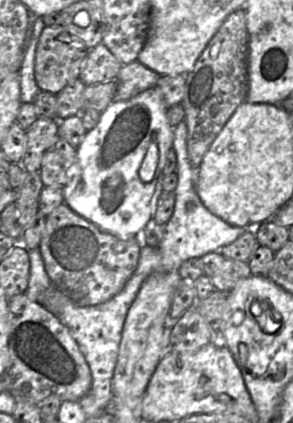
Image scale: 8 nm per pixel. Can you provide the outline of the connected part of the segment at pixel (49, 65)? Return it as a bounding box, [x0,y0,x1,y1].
[34,25,89,95]

